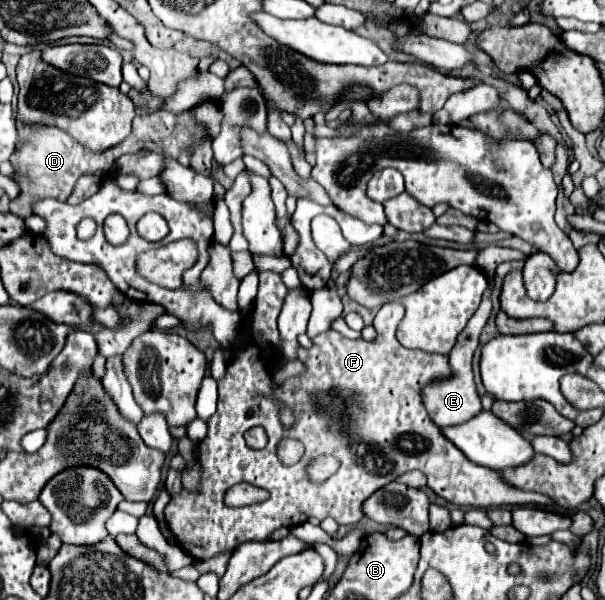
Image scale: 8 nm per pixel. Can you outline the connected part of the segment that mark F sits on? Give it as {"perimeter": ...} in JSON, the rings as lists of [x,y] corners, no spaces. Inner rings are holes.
{"perimeter":[[[271,271],[259,273],[259,293],[253,301],[249,321],[255,329],[263,331],[261,335],[269,343],[269,347],[263,349],[251,339],[249,333],[239,333],[241,343],[233,351],[233,359],[227,367],[225,379],[219,381],[217,413],[207,421],[209,433],[199,443],[199,461],[203,465],[201,491],[199,491],[199,495],[183,491],[179,497],[173,497],[167,505],[169,529],[177,535],[179,547],[183,551],[187,551],[193,559],[207,561],[211,557],[217,557],[219,553],[233,551],[241,543],[247,543],[247,541],[269,541],[269,537],[273,535],[275,529],[295,527],[311,517],[317,517],[319,521],[325,517],[333,517],[335,521],[339,521],[339,525],[355,525],[363,519],[363,503],[367,501],[367,497],[371,497],[377,489],[395,481],[399,475],[403,475],[411,469],[423,471],[427,477],[427,485],[437,495],[441,495],[443,499],[447,499],[455,505],[461,505],[461,507],[529,505],[529,503],[547,505],[547,507],[555,505],[551,501],[551,497],[535,493],[535,491],[515,489],[497,471],[491,471],[487,467],[479,467],[479,465],[471,463],[463,455],[463,451],[459,451],[443,435],[443,431],[429,419],[427,409],[423,405],[423,389],[437,381],[453,377],[453,369],[449,365],[449,355],[407,349],[395,339],[395,327],[397,327],[399,319],[403,317],[403,307],[399,303],[387,303],[377,312],[373,325],[377,327],[379,337],[375,341],[365,341],[365,339],[353,341],[333,329],[319,334],[312,339],[313,347],[311,349],[299,349],[299,359],[307,365],[307,373],[303,373],[299,377],[291,377],[291,379],[287,379],[287,383],[283,383],[283,387],[275,389],[271,385],[271,379],[265,369],[273,367],[273,363],[275,363],[275,347],[279,341],[277,317],[283,307],[287,291],[289,289],[285,287],[281,275],[271,273]],[[275,399],[285,401],[295,411],[297,425],[293,429],[285,431],[283,425],[279,423],[279,409],[277,409]],[[365,403],[367,403],[367,413],[361,411],[365,407]],[[255,425],[261,425],[269,435],[269,443],[261,451],[247,447],[247,443],[243,439],[245,431],[249,431]],[[285,437],[297,439],[305,445],[303,465],[291,465],[291,467],[279,465],[277,445]],[[321,455],[333,455],[335,459],[339,459],[341,465],[339,465],[337,473],[333,473],[325,483],[313,483],[307,475],[307,463],[311,463],[313,459],[317,459]],[[243,481],[263,487],[263,489],[271,489],[271,497],[263,503],[241,507],[241,509],[227,507],[223,503],[225,491],[237,483],[243,483]]]}

